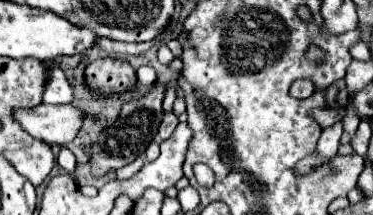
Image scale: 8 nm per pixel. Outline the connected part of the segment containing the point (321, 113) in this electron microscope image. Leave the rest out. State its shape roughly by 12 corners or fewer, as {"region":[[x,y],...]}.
{"region":[[313,108],[309,116],[327,128],[343,120],[343,108]]}

